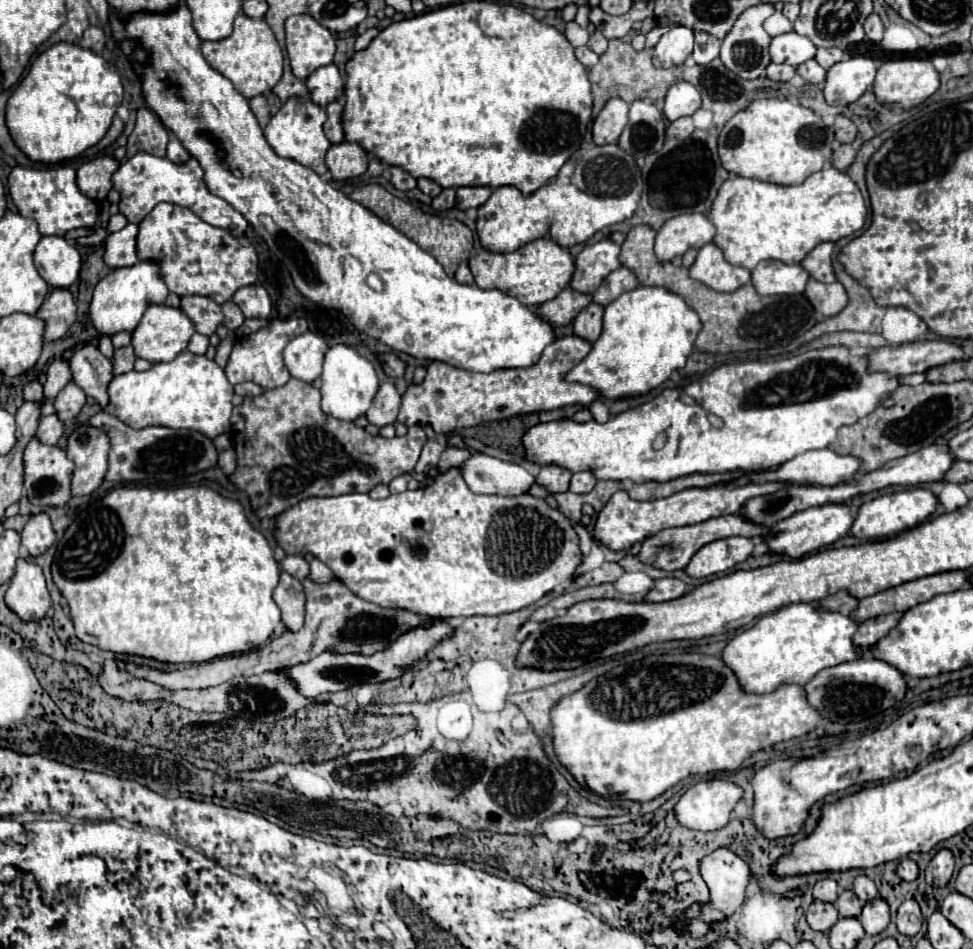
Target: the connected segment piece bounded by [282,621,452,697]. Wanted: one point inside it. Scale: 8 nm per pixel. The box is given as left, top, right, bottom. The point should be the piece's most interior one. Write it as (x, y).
(327, 672)

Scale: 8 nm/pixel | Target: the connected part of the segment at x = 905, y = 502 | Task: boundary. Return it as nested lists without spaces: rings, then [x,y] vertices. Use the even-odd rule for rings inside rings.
[[[914,487],[914,489],[904,489],[898,493],[882,495],[882,497],[876,497],[860,507],[850,533],[860,539],[890,537],[890,535],[900,533],[904,529],[912,529],[918,523],[924,523],[926,517],[930,517],[936,511],[936,505],[938,505],[938,497],[924,487]]]

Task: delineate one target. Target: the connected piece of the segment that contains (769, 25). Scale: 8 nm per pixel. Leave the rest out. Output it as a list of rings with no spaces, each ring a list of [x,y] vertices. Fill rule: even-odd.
[[[774,13],[774,15],[770,15],[770,17],[764,21],[764,29],[766,29],[772,37],[776,37],[776,35],[788,33],[788,31],[792,29],[792,23],[790,23],[790,21],[784,21],[784,17],[776,17],[776,13]]]

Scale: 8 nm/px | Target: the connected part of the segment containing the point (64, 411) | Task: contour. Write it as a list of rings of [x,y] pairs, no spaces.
[[[70,381],[60,393],[58,397],[54,399],[54,407],[56,407],[56,413],[62,421],[72,421],[84,407],[86,403],[86,393],[74,383]]]

